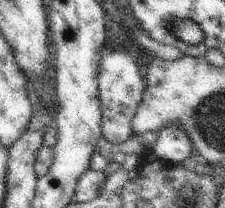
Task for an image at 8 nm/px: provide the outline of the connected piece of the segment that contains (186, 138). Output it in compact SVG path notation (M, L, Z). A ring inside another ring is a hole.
M171 125L162 130L154 152L159 161L179 164L193 154L193 147L190 134L179 125Z

